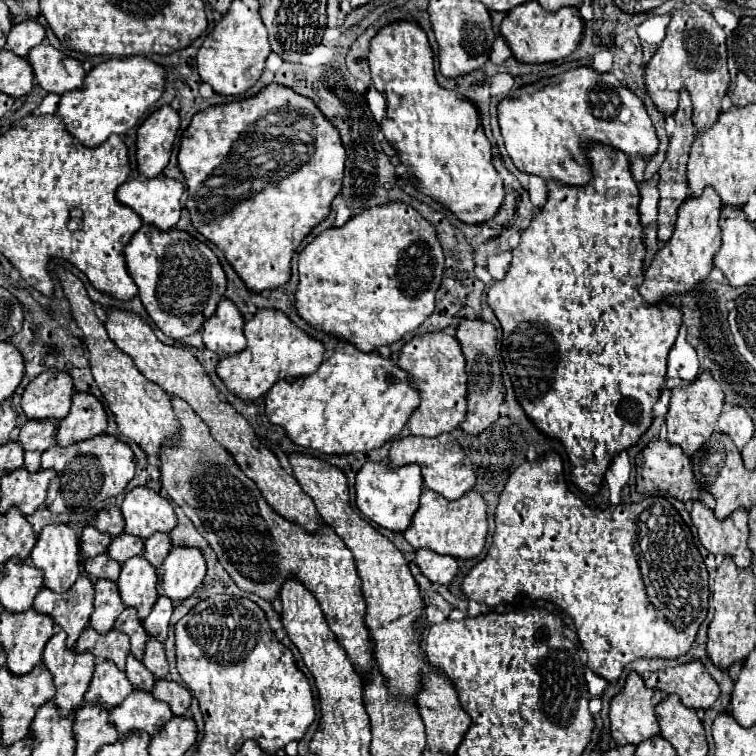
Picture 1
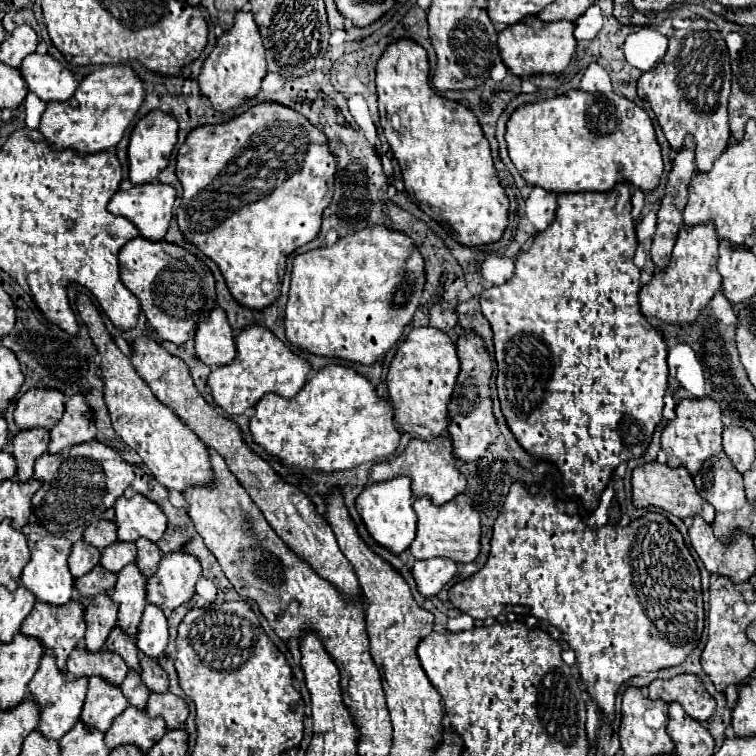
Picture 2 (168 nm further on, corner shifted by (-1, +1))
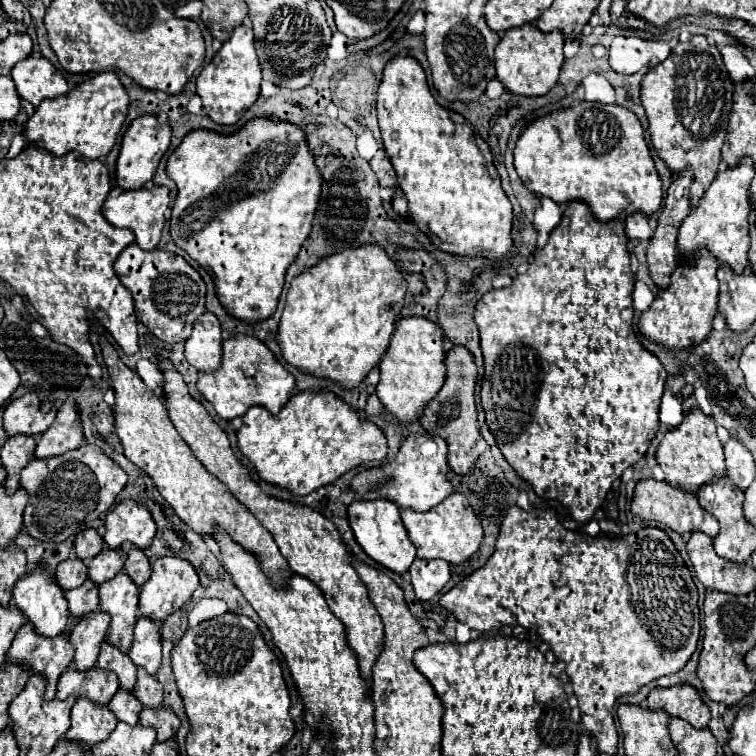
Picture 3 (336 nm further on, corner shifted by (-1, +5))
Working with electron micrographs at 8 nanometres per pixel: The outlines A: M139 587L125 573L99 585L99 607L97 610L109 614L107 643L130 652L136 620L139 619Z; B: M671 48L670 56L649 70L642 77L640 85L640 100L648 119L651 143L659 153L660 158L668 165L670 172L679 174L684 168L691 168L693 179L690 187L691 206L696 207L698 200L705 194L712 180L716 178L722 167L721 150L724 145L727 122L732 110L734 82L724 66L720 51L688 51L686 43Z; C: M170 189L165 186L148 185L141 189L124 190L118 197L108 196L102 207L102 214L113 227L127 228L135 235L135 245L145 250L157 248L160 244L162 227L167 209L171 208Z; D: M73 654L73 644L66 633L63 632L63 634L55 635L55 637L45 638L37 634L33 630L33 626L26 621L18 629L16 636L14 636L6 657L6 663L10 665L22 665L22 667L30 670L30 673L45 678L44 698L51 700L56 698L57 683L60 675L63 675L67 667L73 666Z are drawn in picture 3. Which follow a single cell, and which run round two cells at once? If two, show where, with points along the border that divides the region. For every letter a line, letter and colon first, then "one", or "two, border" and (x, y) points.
A: one
B: one
C: one
D: one

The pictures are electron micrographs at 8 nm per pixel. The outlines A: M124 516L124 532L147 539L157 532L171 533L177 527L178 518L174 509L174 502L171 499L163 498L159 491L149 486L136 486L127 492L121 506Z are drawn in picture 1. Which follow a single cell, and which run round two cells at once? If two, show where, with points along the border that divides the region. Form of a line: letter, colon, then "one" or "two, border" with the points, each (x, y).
A: one

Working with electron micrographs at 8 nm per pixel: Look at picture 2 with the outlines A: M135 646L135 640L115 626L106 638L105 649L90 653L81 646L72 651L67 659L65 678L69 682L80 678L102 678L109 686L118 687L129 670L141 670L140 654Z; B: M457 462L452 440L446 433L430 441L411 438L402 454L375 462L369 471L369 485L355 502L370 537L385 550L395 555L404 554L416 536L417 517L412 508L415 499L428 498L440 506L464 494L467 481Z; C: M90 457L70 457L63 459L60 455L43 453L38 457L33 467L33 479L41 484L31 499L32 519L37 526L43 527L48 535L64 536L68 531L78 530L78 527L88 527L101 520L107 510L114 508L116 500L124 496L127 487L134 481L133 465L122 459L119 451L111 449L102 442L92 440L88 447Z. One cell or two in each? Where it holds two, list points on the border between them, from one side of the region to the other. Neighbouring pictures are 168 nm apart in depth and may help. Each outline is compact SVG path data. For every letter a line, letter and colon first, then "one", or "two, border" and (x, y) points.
A: two, border (104, 649), (117, 654), (129, 669)
B: two, border (370, 481), (380, 482), (400, 474), (405, 475), (410, 479), (411, 494), (415, 498)
C: one

